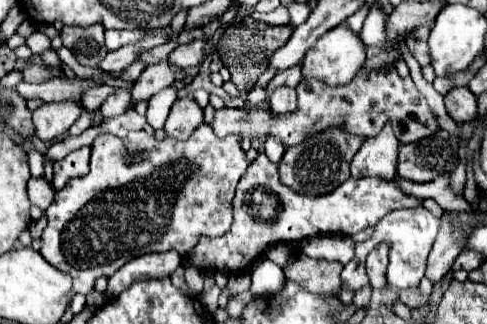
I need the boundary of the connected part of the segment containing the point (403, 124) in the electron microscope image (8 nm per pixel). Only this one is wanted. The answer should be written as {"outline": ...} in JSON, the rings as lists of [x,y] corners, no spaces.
{"outline":[[[390,68],[388,74],[384,72],[360,72],[354,80],[346,86],[326,86],[316,78],[306,78],[296,86],[298,92],[298,110],[294,114],[274,116],[266,108],[222,108],[216,110],[212,120],[212,130],[218,138],[228,134],[238,134],[242,138],[262,138],[262,136],[278,136],[282,138],[284,146],[300,144],[306,136],[322,132],[330,126],[340,126],[342,130],[358,136],[376,136],[378,130],[386,122],[392,122],[394,134],[402,144],[416,142],[436,132],[438,124],[432,110],[426,104],[426,98],[416,90],[412,78],[400,78],[396,68]]]}

